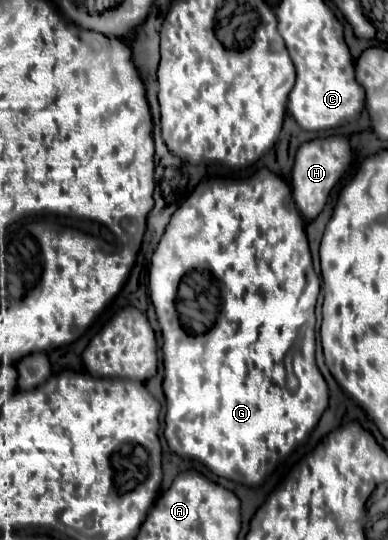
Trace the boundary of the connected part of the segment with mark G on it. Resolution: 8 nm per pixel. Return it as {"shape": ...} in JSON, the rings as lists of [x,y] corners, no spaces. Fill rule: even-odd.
{"shape":[[[269,169],[257,171],[249,179],[239,181],[203,181],[195,187],[193,195],[175,211],[171,217],[171,223],[167,225],[159,245],[155,247],[151,269],[149,269],[149,291],[151,291],[151,303],[155,307],[161,331],[163,331],[163,365],[165,365],[165,381],[163,391],[167,399],[167,417],[165,417],[165,439],[173,453],[177,453],[183,459],[199,461],[203,463],[211,473],[221,475],[229,481],[257,487],[265,483],[265,477],[269,475],[269,459],[279,457],[279,453],[291,453],[301,443],[309,439],[313,429],[319,423],[319,417],[327,409],[327,383],[323,375],[317,369],[315,363],[315,307],[319,299],[321,279],[313,269],[309,243],[305,235],[305,221],[301,213],[297,211],[291,187],[271,173]],[[293,375],[295,387],[289,387],[287,377]]]}

